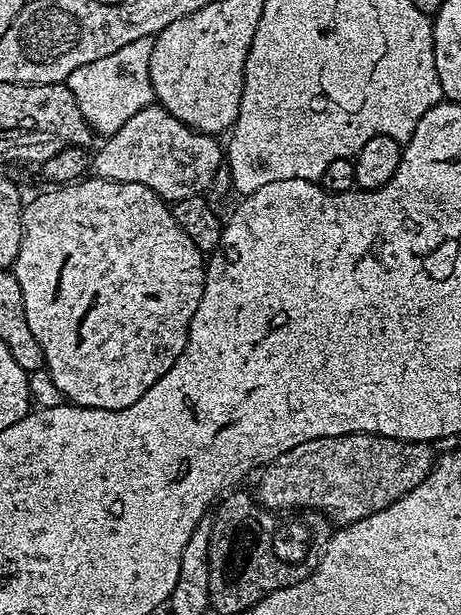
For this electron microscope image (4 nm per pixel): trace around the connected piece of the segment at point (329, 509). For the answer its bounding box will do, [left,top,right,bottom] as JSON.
[255,433,433,527]

